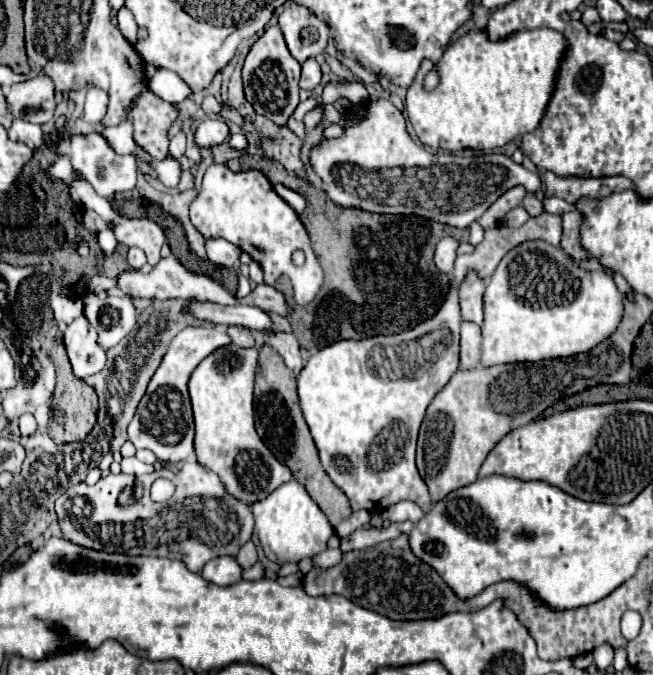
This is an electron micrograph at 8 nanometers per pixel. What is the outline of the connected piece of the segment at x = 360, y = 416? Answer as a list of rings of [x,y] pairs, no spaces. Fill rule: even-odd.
[[[542,213],[538,217],[528,219],[518,229],[508,229],[504,225],[498,225],[494,229],[488,229],[484,235],[484,241],[476,245],[476,251],[472,255],[458,255],[454,271],[450,273],[450,293],[444,305],[438,309],[436,317],[428,319],[426,323],[420,323],[416,329],[410,329],[408,333],[392,335],[392,337],[370,337],[364,341],[338,341],[324,349],[320,349],[316,355],[308,359],[304,369],[298,375],[298,397],[300,407],[304,413],[304,419],[310,427],[312,439],[316,443],[320,461],[328,477],[334,481],[338,489],[344,491],[344,495],[350,499],[352,511],[366,509],[366,511],[384,511],[386,507],[398,503],[398,501],[414,501],[422,507],[424,513],[432,509],[432,499],[428,493],[428,487],[424,485],[416,463],[416,437],[420,423],[424,419],[426,407],[430,405],[432,397],[450,381],[454,371],[460,367],[460,305],[458,305],[458,285],[466,277],[468,269],[476,269],[480,277],[488,279],[494,269],[498,267],[500,259],[514,249],[516,245],[524,241],[542,239],[552,245],[560,245],[562,239],[562,217]],[[404,345],[412,349],[410,355],[416,363],[404,363]]]

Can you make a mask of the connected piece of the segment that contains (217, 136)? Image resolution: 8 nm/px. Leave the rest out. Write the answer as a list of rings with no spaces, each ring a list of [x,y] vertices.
[[[204,119],[194,131],[194,143],[202,149],[216,147],[228,137],[228,125],[222,119]]]

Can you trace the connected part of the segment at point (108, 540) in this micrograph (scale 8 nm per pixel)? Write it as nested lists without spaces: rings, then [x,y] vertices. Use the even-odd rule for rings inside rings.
[[[196,459],[186,461],[178,473],[172,473],[170,469],[156,469],[152,479],[156,477],[166,477],[176,485],[176,493],[172,495],[172,501],[154,503],[150,499],[148,485],[140,485],[136,477],[122,475],[122,473],[120,475],[108,473],[106,477],[100,477],[100,481],[94,487],[88,487],[86,483],[72,485],[56,503],[56,513],[64,537],[68,537],[78,545],[106,551],[106,553],[158,555],[158,557],[180,559],[192,573],[200,573],[210,559],[216,559],[220,555],[236,557],[240,547],[252,537],[254,517],[250,507],[242,505],[232,495],[228,495],[224,491],[224,485],[220,483],[220,477],[214,471],[208,471],[202,465],[198,465]]]

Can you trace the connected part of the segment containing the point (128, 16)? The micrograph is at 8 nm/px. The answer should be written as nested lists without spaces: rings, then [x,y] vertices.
[[[122,7],[122,9],[118,11],[118,29],[120,29],[120,33],[122,33],[128,41],[136,41],[136,31],[138,31],[138,27],[136,27],[134,15],[132,15],[126,7]]]

